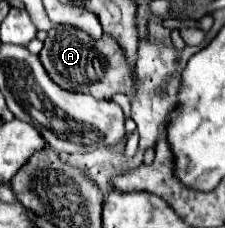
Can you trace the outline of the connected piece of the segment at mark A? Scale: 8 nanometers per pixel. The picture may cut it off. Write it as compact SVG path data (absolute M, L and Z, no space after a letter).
M54 26L48 32L42 52L38 54L48 76L64 90L90 94L98 100L106 100L116 92L134 94L136 92L136 76L130 72L122 48L110 36L102 36L100 40L92 40L84 32L72 26Z

